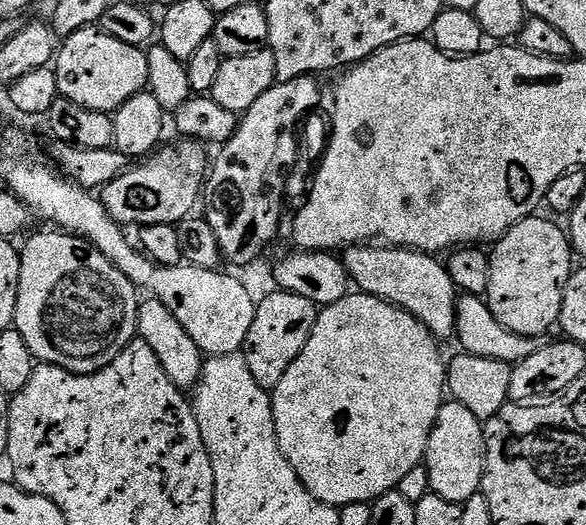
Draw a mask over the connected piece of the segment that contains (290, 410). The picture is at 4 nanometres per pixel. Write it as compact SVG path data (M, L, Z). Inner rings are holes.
M349 292L341 300L337 300L337 304L320 309L317 324L313 324L313 332L301 356L297 356L293 364L289 364L289 372L285 372L285 376L277 383L271 394L273 420L277 428L277 440L281 444L281 452L285 452L285 460L293 464L293 472L297 472L305 488L309 488L309 492L313 492L317 500L337 507L358 502L372 503L385 492L398 488L401 480L405 480L406 474L426 459L427 441L443 407L447 388L447 367L439 346L440 343L431 335L429 328L421 324L421 320L417 320L400 306L383 302L371 294Z

